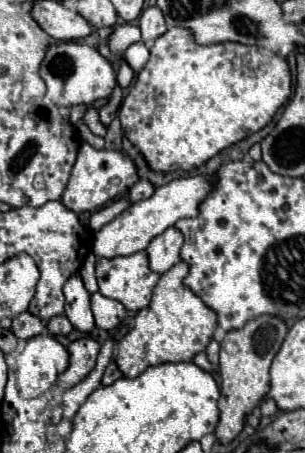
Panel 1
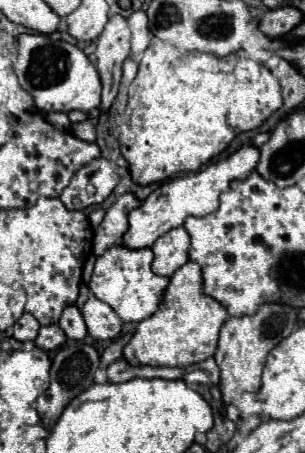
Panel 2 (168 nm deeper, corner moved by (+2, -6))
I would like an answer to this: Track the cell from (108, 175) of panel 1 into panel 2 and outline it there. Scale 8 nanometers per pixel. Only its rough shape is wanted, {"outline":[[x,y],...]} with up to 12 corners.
{"outline":[[106,158],[84,164],[60,194],[68,210],[102,204],[120,182]]}

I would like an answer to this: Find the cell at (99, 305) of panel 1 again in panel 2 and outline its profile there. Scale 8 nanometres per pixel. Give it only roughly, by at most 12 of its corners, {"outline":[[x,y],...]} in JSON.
{"outline":[[90,294],[82,314],[94,340],[120,336],[122,320]]}

